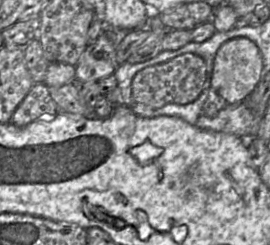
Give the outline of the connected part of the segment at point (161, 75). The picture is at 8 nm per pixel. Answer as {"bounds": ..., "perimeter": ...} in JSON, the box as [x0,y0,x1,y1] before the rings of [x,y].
{"bounds":[131,53,206,109],"perimeter":[[[186,53],[163,64],[140,70],[131,84],[132,99],[135,103],[157,109],[166,104],[186,105],[195,101],[201,94],[206,79],[206,64],[195,54]]]}

